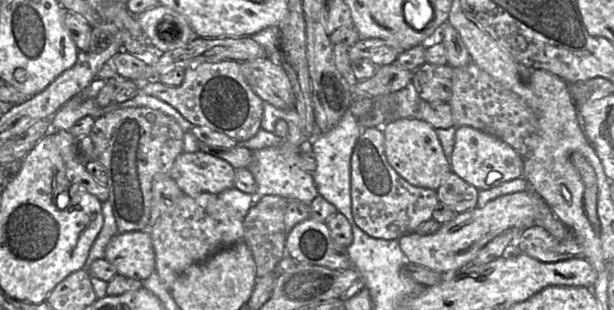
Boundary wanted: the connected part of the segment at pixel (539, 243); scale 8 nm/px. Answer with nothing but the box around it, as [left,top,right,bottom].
[516,224,583,262]

